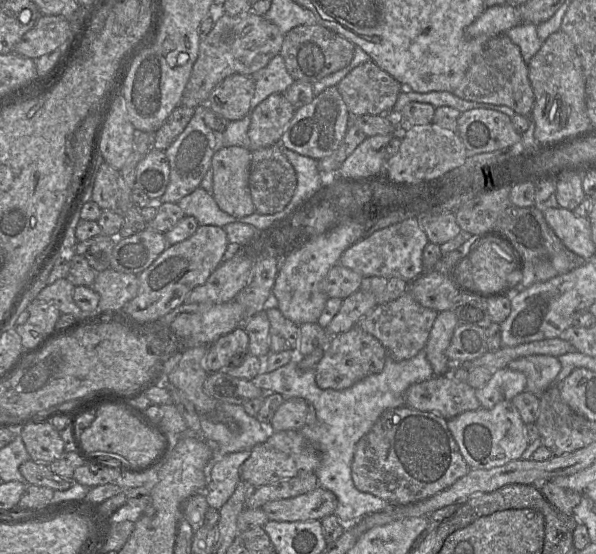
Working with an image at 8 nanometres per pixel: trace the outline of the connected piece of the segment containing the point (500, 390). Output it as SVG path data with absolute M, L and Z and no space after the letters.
M509 367L493 370L489 382L484 387L476 389L476 397L482 408L492 409L500 401L511 401L525 391L526 383L526 376L522 372Z

